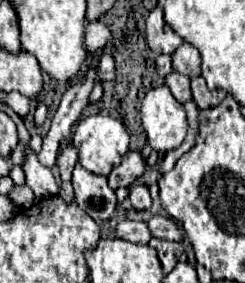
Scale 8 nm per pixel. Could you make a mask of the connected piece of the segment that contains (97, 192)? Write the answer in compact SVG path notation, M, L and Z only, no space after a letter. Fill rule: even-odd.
M76 164L72 174L72 184L76 192L76 204L98 220L110 220L110 216L116 212L118 200L114 190L108 186L106 176L96 176L88 170L84 170L80 164Z

